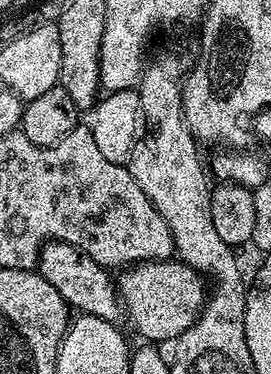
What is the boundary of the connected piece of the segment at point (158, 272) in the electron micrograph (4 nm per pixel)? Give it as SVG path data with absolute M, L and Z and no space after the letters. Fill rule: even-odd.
M179 260L138 262L123 271L118 278L118 293L126 318L152 344L171 343L182 337L198 320L206 301L206 278L201 271Z

